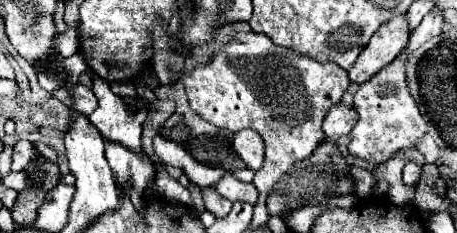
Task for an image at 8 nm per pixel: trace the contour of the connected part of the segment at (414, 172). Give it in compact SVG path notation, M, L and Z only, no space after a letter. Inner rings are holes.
M407 164L403 168L403 180L407 180L407 184L415 184L419 178L421 178L421 166Z

